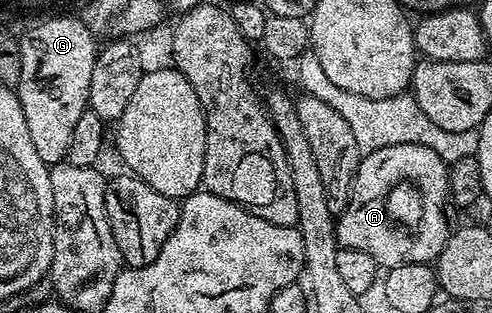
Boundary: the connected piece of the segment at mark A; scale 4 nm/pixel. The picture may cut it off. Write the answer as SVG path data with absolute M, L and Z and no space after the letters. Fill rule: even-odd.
M393 145L371 149L363 156L354 177L354 186L346 210L337 214L334 234L344 249L365 249L378 266L394 269L404 263L437 262L452 225L446 222L446 205L450 201L450 165L427 145ZM402 189L410 189L411 197L402 198ZM402 225L410 233L402 233Z

